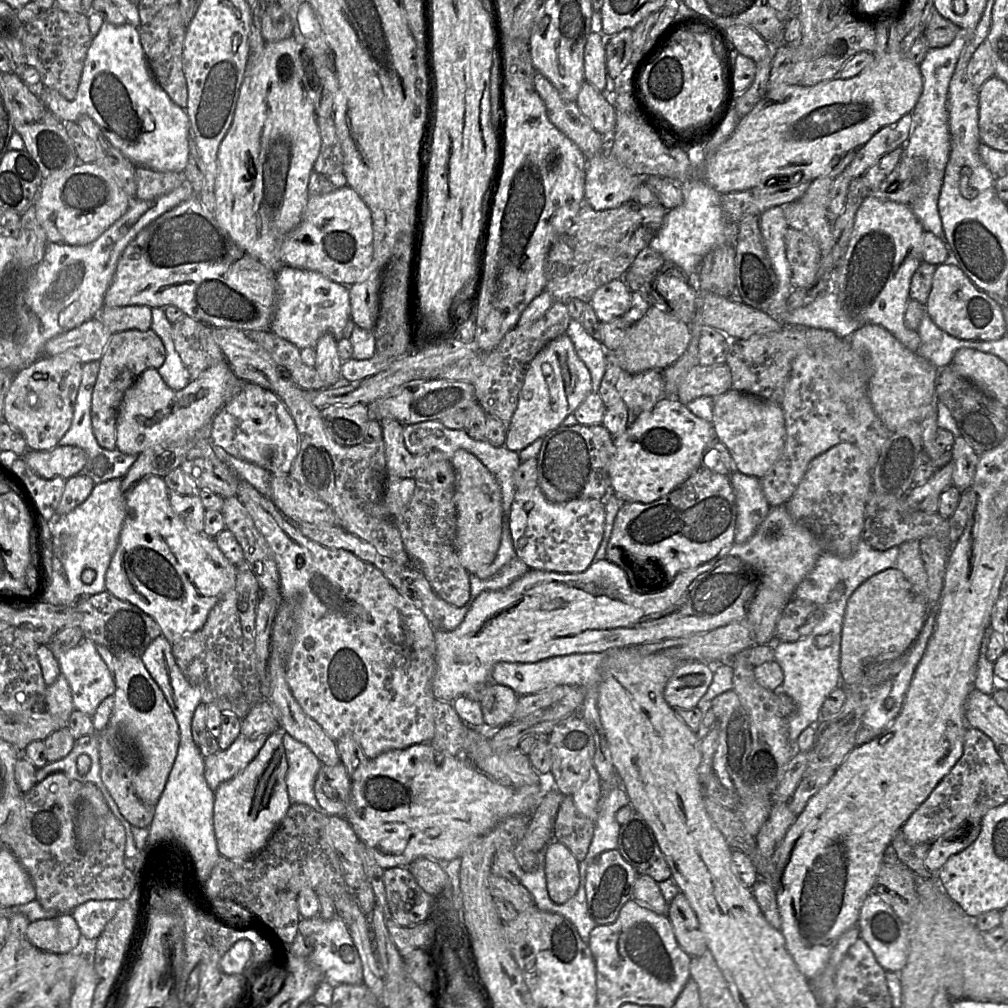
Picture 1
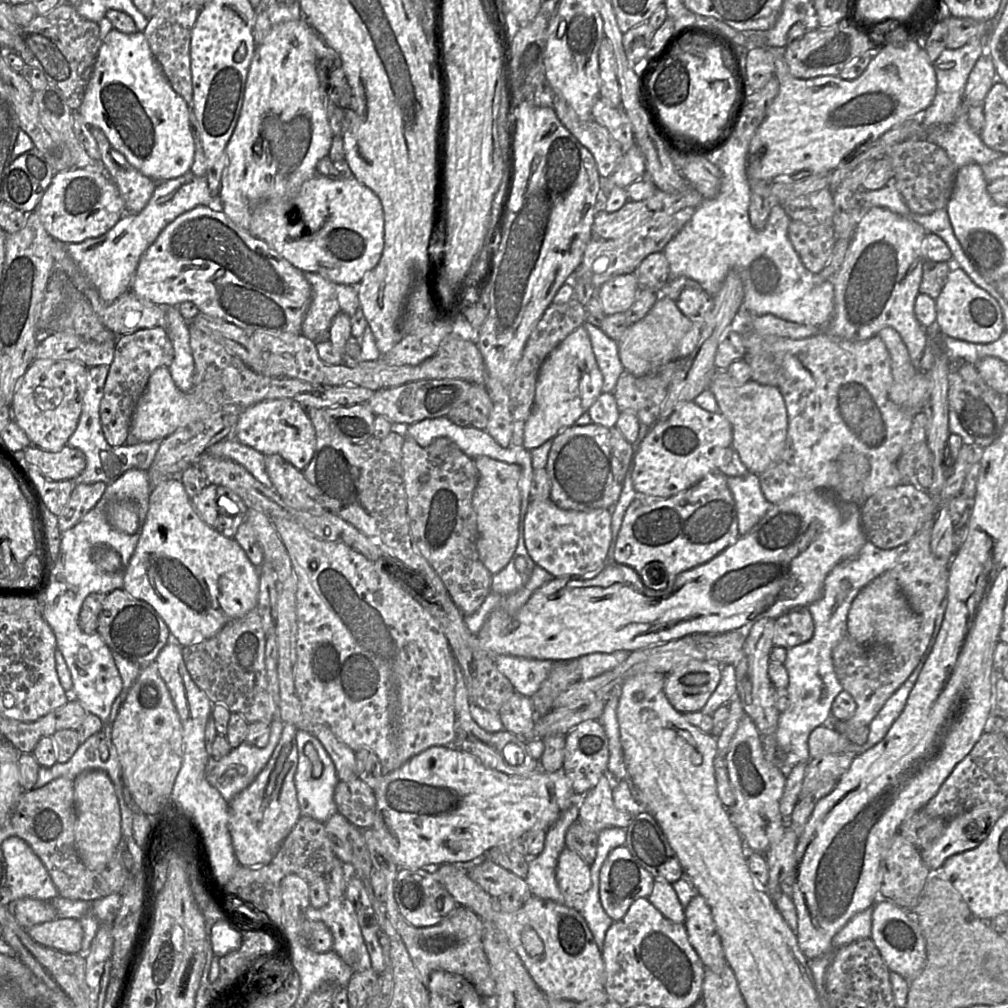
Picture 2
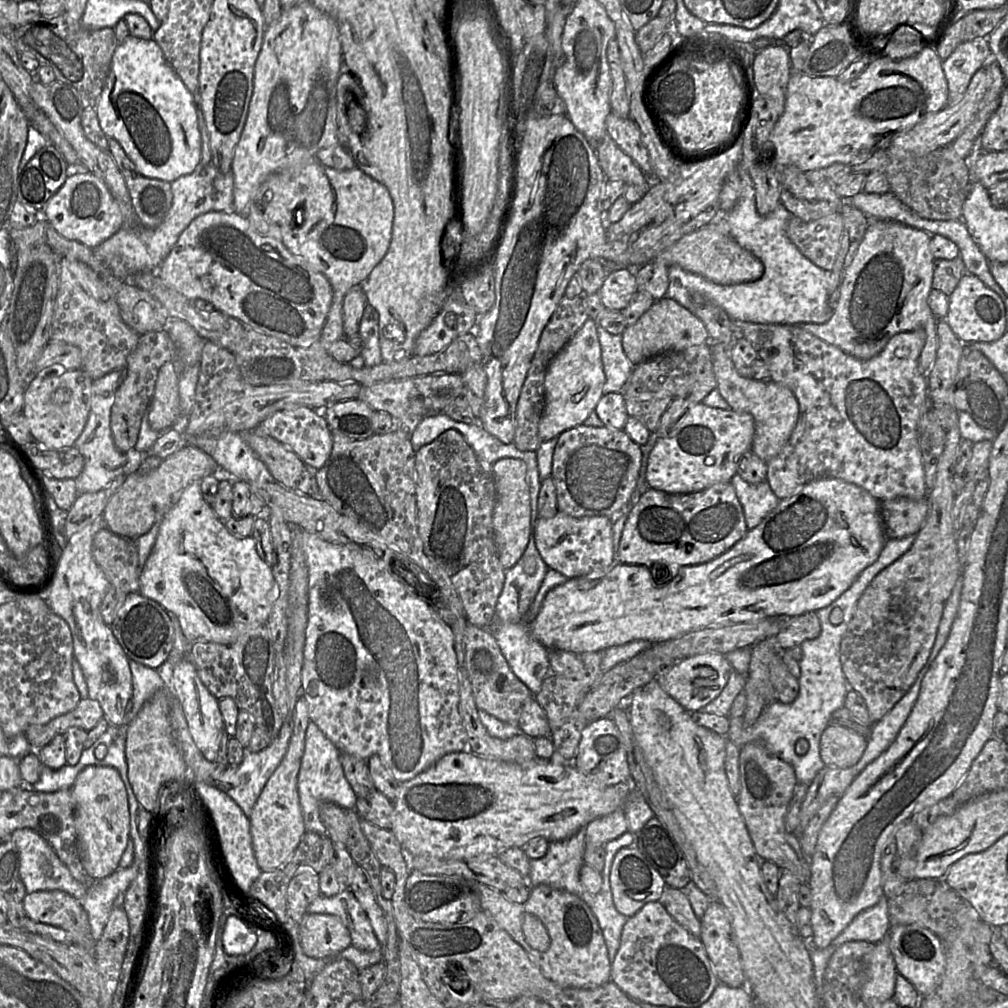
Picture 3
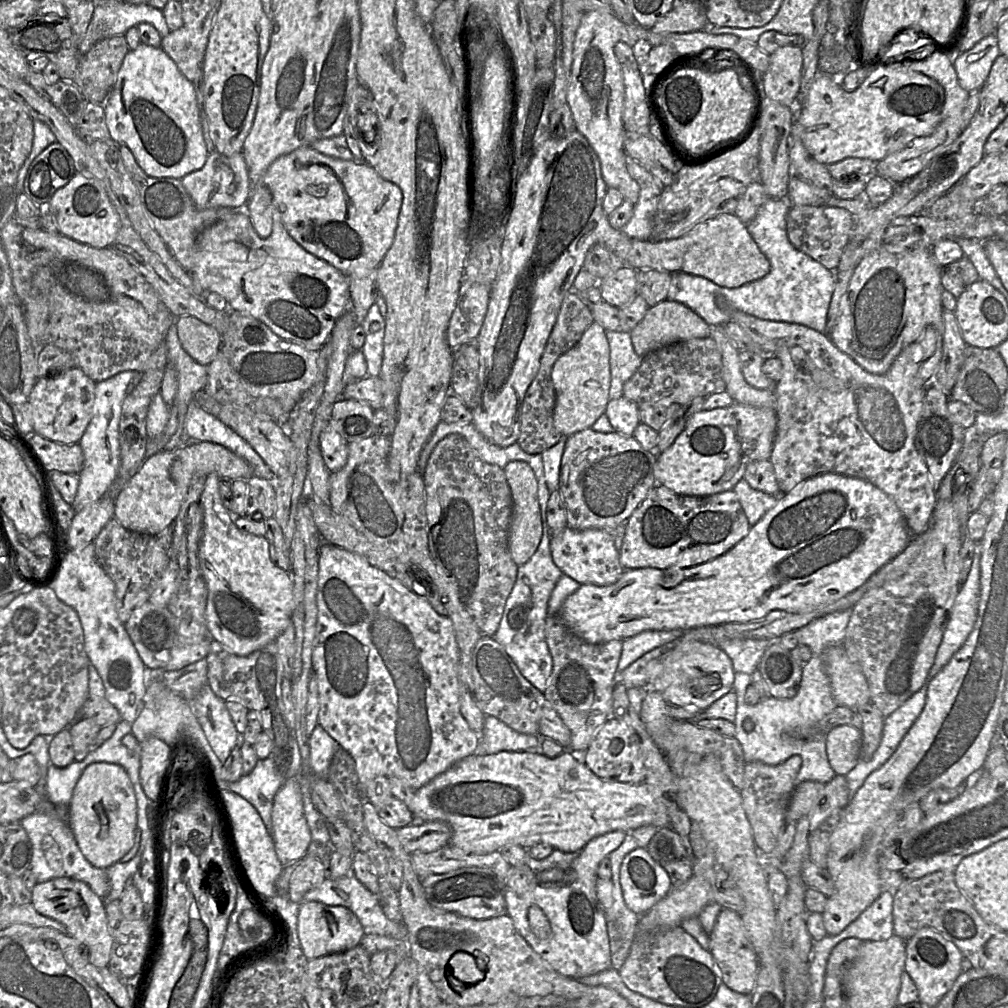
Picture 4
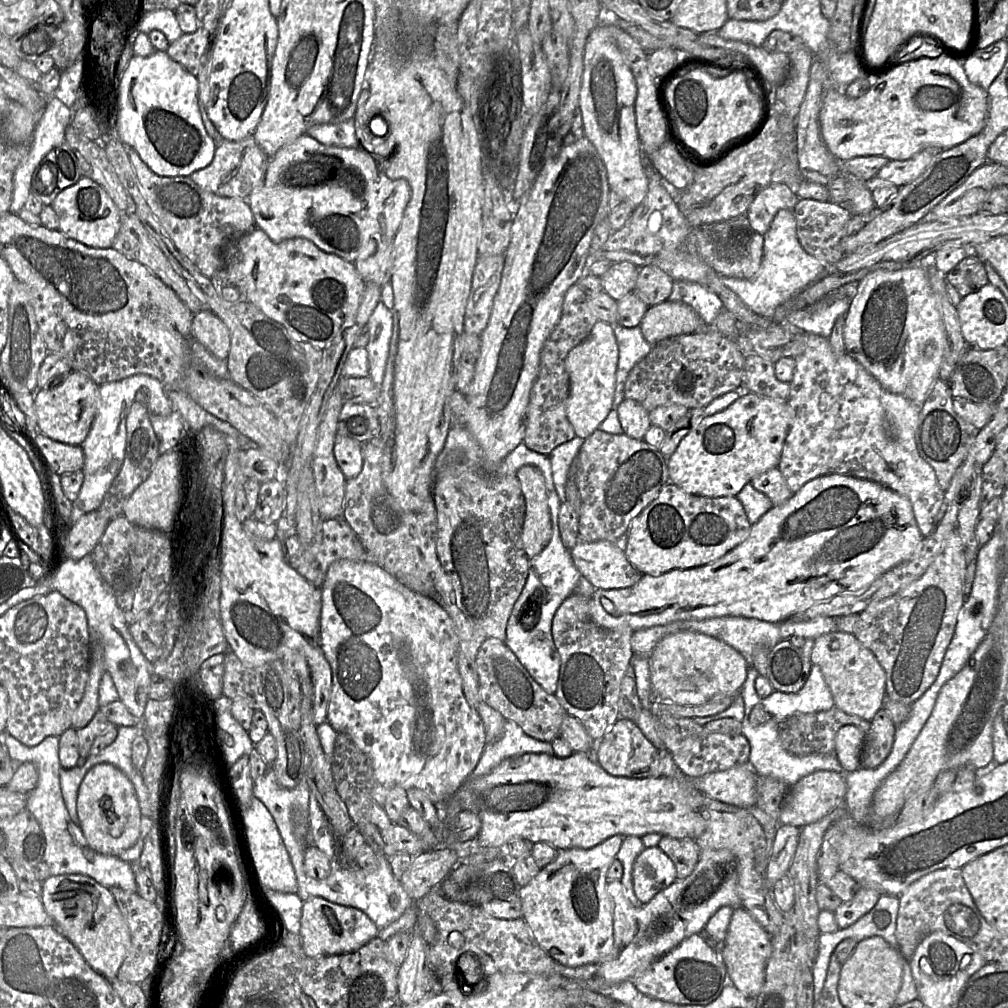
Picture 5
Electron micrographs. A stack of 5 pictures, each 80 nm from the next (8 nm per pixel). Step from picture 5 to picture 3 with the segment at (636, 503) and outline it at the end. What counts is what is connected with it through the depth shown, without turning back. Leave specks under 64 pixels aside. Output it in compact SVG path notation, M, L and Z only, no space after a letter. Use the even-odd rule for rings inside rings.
M579 425L562 432L553 453L551 477L556 488L559 511L576 518L611 518L629 502L634 505L649 488L644 477L645 464L657 439L656 433L651 435L641 448L624 430L606 426Z

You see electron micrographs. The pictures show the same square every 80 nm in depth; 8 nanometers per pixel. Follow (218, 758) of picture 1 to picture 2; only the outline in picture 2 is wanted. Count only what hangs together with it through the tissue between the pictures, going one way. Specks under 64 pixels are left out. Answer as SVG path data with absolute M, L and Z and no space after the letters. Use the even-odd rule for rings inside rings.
M279 717L273 720L270 727L269 742L264 748L255 747L246 741L234 748L227 756L209 760L206 768L206 778L228 802L248 788L264 769L280 742L284 725L285 723Z

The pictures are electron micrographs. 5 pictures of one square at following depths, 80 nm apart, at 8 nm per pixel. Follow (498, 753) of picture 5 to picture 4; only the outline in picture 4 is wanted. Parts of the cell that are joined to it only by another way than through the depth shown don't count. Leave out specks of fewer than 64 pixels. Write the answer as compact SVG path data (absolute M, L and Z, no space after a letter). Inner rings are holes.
M485 716L483 734L476 754L493 755L499 752L539 752L542 738L523 734L494 716Z

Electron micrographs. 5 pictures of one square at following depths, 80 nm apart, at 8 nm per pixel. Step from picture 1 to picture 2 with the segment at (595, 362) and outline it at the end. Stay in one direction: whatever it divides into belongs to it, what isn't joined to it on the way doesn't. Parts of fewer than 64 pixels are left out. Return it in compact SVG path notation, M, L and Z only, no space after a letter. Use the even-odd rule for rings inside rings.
M587 322L583 326L588 332L593 353L603 375L602 393L612 392L618 378L625 371L619 358L618 342L609 338L601 328Z

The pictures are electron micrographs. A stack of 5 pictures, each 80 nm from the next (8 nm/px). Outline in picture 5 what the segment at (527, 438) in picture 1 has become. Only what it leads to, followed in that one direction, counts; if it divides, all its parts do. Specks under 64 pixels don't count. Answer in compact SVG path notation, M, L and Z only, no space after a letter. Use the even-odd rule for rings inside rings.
M597 321L587 338L567 355L565 367L569 374L570 392L566 414L576 437L589 437L612 410L618 356L613 326L602 321Z

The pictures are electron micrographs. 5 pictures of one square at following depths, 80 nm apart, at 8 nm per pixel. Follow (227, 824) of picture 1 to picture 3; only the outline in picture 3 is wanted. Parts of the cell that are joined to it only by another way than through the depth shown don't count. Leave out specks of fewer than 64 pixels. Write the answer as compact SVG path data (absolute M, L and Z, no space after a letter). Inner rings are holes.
M303 696L294 703L291 703L289 697L289 713L286 721L291 726L287 753L269 778L249 816L253 849L263 872L283 867L293 856L306 832L298 791L298 775L304 754L306 730L310 723L308 705Z

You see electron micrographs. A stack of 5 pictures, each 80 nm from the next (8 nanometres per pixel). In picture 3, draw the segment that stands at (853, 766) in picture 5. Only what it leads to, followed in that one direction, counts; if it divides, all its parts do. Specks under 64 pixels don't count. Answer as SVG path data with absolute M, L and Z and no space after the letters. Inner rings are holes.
M828 726L820 739L820 755L823 762L832 767L849 768L862 757L866 738L843 726Z

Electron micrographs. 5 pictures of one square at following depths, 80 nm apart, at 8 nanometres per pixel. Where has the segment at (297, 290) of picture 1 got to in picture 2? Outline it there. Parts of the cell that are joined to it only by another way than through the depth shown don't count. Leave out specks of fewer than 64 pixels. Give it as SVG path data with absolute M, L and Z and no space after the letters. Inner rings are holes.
M304 273L312 289L312 300L302 322L300 334L318 342L339 313L353 316L360 309L357 291L350 285L334 283L313 273Z

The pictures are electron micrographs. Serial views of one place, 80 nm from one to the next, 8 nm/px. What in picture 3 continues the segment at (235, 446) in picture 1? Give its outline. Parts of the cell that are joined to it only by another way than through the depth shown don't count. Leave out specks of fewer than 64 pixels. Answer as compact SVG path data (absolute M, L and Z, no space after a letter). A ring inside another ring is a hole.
M302 406L291 410L275 412L253 429L257 435L267 435L295 452L304 465L310 469L321 468L330 457L333 440L332 430L320 413Z

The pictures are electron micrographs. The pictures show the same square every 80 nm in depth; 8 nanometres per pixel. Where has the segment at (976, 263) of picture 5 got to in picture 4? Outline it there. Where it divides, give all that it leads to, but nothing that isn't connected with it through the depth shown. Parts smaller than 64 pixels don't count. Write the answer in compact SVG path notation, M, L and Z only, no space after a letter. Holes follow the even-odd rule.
M966 257L941 268L942 287L956 298L978 279L980 276L977 269Z

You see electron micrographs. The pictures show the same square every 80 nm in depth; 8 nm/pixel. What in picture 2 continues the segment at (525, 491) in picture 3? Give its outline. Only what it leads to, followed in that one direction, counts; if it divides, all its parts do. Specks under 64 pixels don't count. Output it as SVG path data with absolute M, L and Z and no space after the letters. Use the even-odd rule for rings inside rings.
M484 456L474 458L474 462L479 474L472 501L477 515L476 548L481 562L495 574L510 562L518 545L521 532L522 499L518 486L521 467Z

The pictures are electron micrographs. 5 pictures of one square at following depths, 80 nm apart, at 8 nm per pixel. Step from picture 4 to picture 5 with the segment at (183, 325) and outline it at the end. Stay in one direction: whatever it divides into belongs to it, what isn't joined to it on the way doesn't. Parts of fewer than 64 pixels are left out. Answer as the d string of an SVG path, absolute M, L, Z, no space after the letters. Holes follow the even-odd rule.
M211 310L192 317L191 337L219 359L226 359L230 349L230 333L225 323Z

